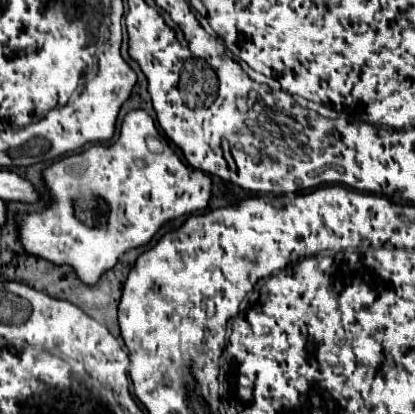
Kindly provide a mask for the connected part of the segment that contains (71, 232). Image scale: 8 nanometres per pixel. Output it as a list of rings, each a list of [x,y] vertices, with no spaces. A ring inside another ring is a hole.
[[[131,110],[121,122],[115,144],[93,144],[81,154],[65,156],[47,166],[41,174],[49,192],[47,206],[41,212],[17,216],[21,248],[29,256],[49,260],[53,266],[69,266],[77,280],[95,286],[127,250],[145,246],[165,222],[205,210],[211,200],[211,176],[183,164],[173,148],[153,154],[145,144],[149,136],[161,138],[153,118],[145,110]],[[75,164],[85,166],[81,176],[71,172]],[[83,192],[99,194],[109,204],[111,212],[105,226],[89,228],[73,214],[73,200],[81,198]]]

